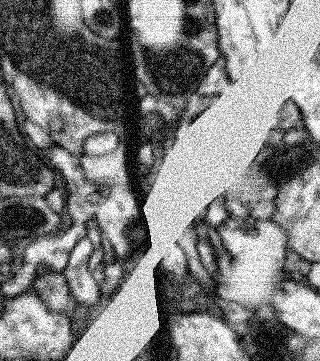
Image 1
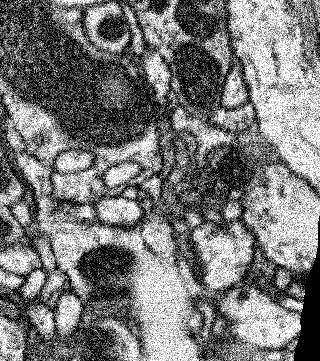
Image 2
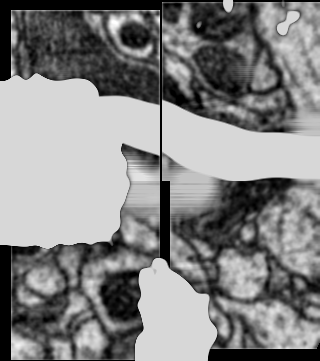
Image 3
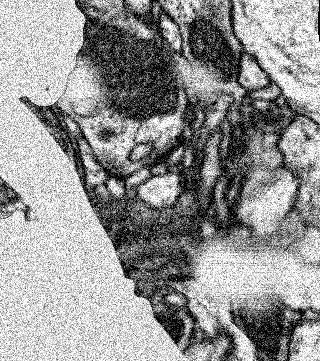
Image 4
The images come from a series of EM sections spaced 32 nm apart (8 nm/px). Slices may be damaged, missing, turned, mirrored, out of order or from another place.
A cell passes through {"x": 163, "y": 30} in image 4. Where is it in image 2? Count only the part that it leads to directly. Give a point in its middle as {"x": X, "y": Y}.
{"x": 159, "y": 76}

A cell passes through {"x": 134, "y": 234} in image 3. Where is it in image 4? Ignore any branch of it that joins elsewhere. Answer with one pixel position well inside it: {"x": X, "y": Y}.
{"x": 160, "y": 191}

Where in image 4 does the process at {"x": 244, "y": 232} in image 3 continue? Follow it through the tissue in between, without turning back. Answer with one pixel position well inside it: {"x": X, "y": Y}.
{"x": 272, "y": 159}

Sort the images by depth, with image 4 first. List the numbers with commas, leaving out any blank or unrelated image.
4, 1, 2, 3

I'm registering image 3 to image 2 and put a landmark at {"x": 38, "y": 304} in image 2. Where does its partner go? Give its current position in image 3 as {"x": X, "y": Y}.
{"x": 56, "y": 329}

